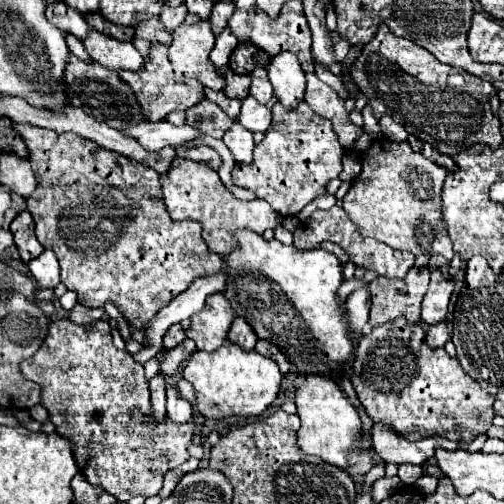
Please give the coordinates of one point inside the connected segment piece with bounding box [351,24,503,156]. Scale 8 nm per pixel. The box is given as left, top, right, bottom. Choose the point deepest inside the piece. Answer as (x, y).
(449, 108)

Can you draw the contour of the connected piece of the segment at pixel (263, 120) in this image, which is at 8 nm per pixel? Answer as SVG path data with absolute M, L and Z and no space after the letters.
M247 96L241 106L239 122L251 132L265 132L271 126L271 110L259 104L253 96Z

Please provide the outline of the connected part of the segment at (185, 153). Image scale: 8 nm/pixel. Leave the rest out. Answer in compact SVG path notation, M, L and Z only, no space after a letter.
M199 146L199 148L191 148L191 150L177 148L177 154L183 158L189 158L189 160L205 162L205 164L213 166L213 170L219 170L219 166L221 166L221 156L211 146Z

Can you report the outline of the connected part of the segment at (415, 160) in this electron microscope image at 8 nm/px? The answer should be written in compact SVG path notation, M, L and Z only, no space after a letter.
M385 138L373 140L359 158L363 166L361 174L353 180L343 198L343 210L359 232L395 250L407 250L415 256L443 254L451 260L453 244L441 214L441 188L447 170L421 152L411 150L409 142L391 142Z

